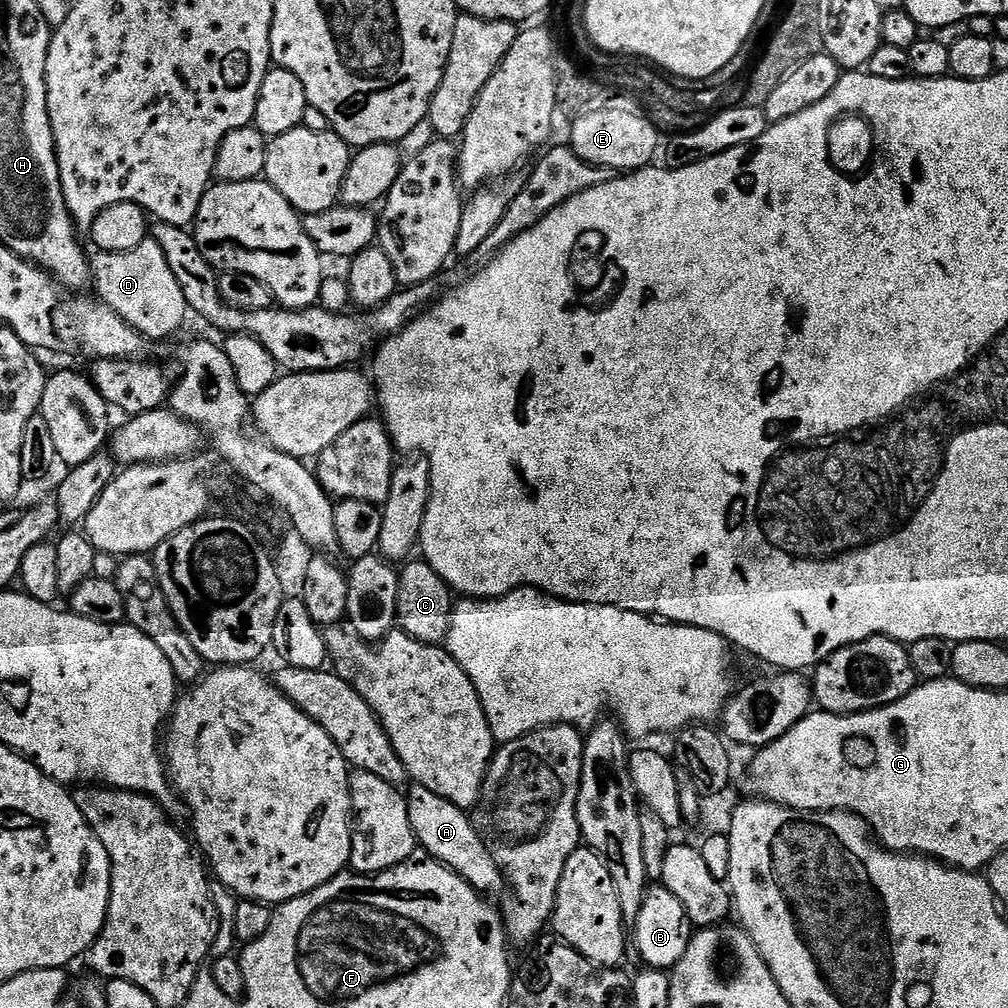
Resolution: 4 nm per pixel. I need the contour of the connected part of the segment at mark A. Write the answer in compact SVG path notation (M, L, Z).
M413 783L412 789L407 789L408 817L410 826L416 835L417 845L425 848L427 855L445 864L450 870L454 870L471 888L481 894L496 892L505 887L504 875L500 873L500 867L490 858L486 846L480 835L476 833L476 825L472 823L472 817L465 809L446 802L438 794L426 790L421 784Z

